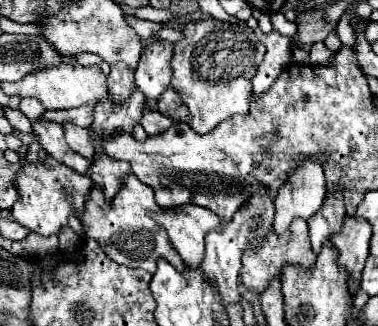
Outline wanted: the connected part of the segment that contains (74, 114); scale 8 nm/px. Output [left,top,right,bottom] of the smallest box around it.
[43,105,95,129]

